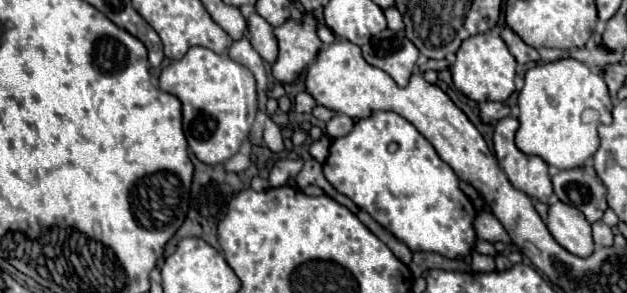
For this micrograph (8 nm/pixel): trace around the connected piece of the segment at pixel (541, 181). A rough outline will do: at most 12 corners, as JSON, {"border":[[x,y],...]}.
{"border":[[517,118],[495,126],[495,154],[509,182],[549,204],[547,164],[515,146]]}

